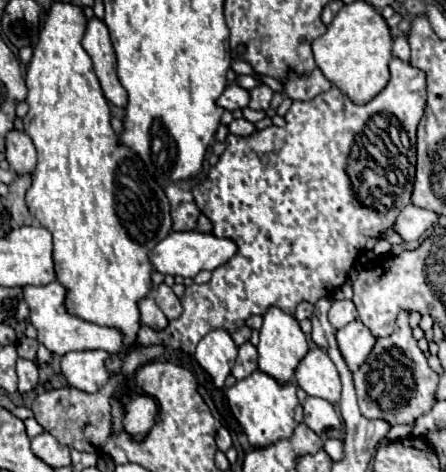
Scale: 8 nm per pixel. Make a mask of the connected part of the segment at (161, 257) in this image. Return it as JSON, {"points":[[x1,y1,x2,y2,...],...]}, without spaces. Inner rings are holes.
{"points":[[173,231,169,233,157,247,153,247,149,261,153,263,153,269,163,273,163,275,173,275,173,277,195,277,201,269,217,269,219,265,227,263,233,255,237,253,237,247,231,239,217,239,215,235,207,233,197,233,197,231]]}

